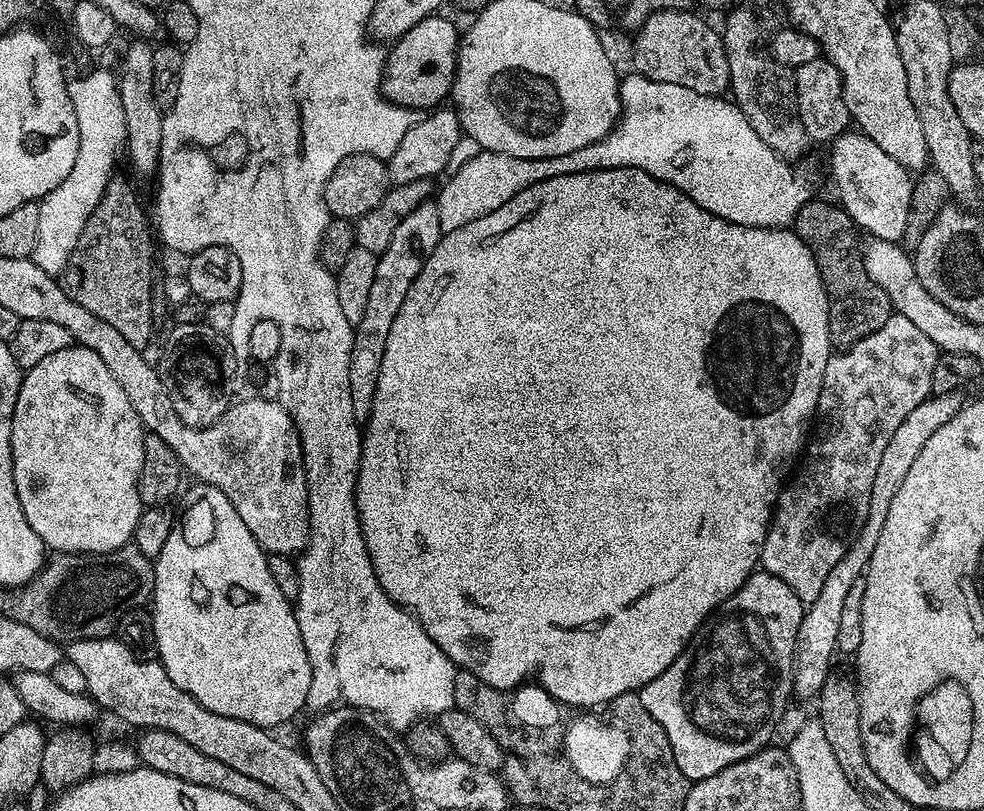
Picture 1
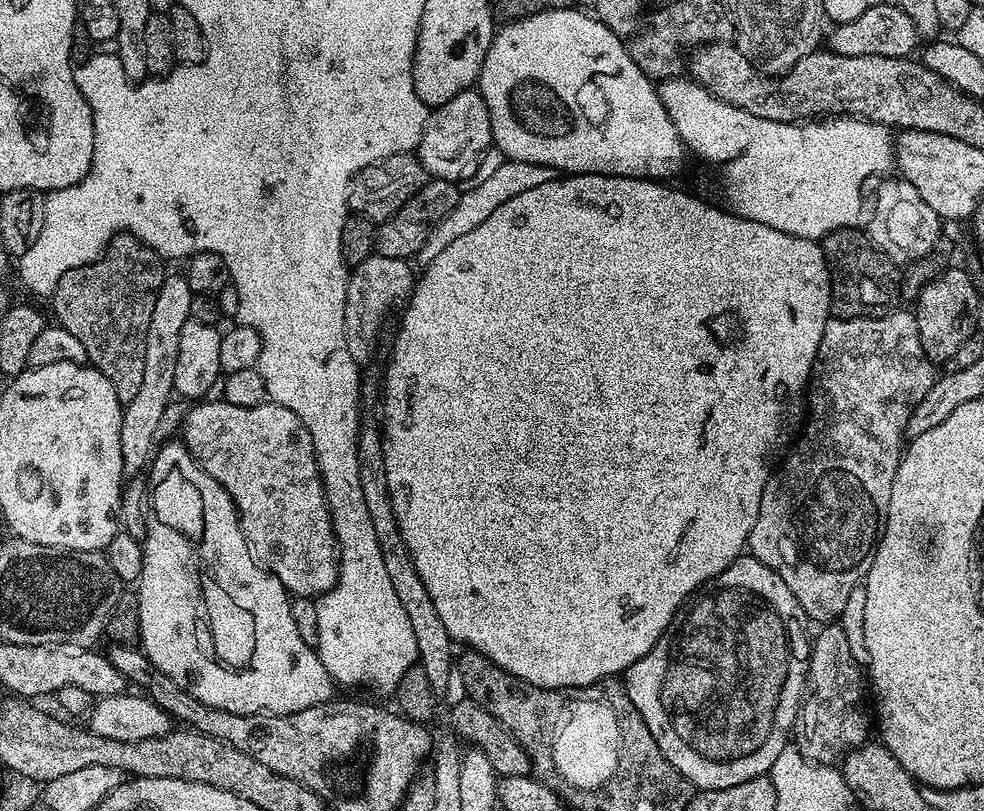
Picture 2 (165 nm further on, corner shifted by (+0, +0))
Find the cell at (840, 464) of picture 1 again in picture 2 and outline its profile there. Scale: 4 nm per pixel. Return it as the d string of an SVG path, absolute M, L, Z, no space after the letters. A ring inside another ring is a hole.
M893 310L887 316L867 316L866 318L839 318L829 319L826 330L822 334L820 349L816 355L816 367L810 381L810 391L806 396L806 420L808 416L808 429L796 448L796 453L779 465L778 471L768 477L768 485L762 490L762 506L758 510L758 522L754 522L754 530L750 532L747 551L756 557L758 562L770 566L790 586L794 598L802 606L805 617L820 622L828 622L838 618L842 614L842 606L846 606L846 598L850 598L850 590L854 590L856 584L861 583L867 577L870 566L874 562L876 548L880 544L880 533L884 531L884 523L888 521L888 507L890 506L890 490L896 477L896 471L900 465L902 449L906 444L906 433L910 416L926 398L930 386L938 379L935 372L934 361L928 357L922 346L922 338L918 330L918 322L911 311L900 312Z

